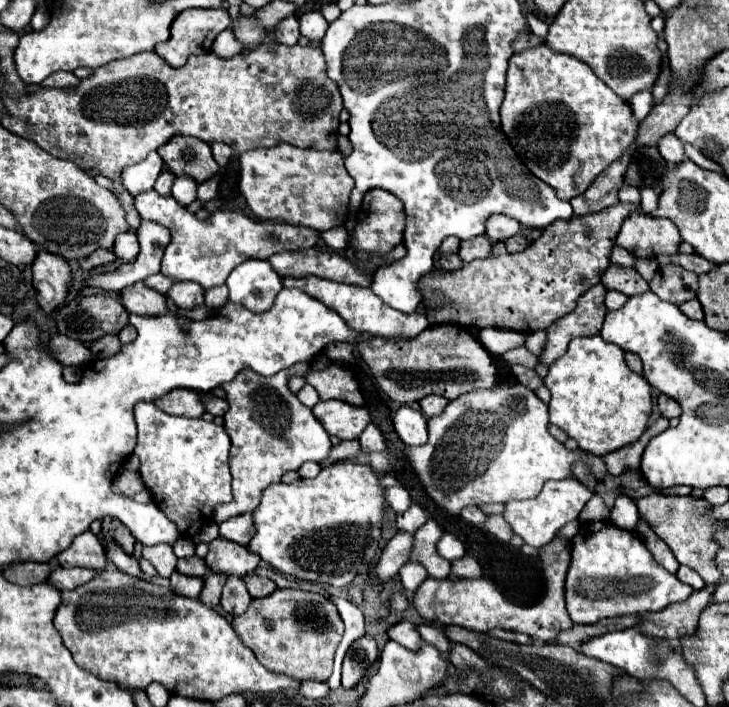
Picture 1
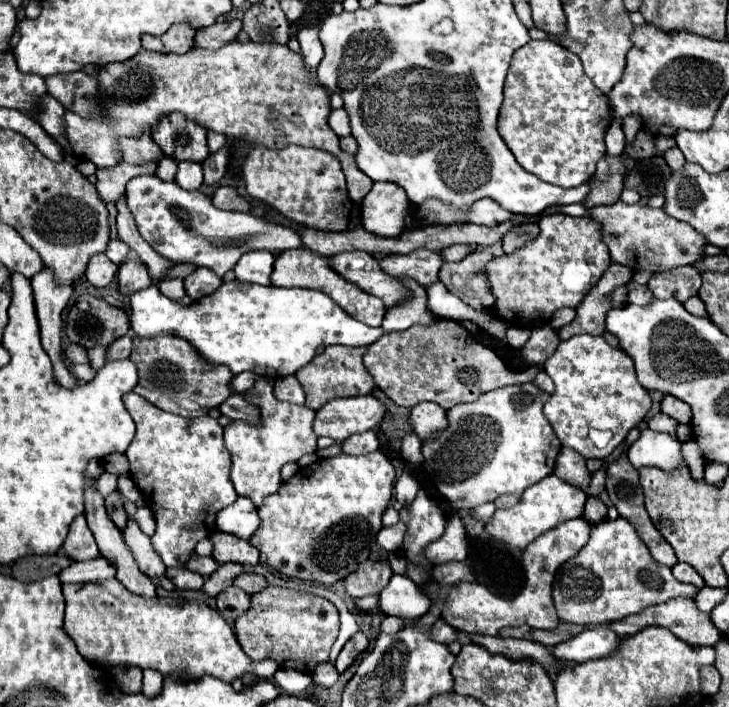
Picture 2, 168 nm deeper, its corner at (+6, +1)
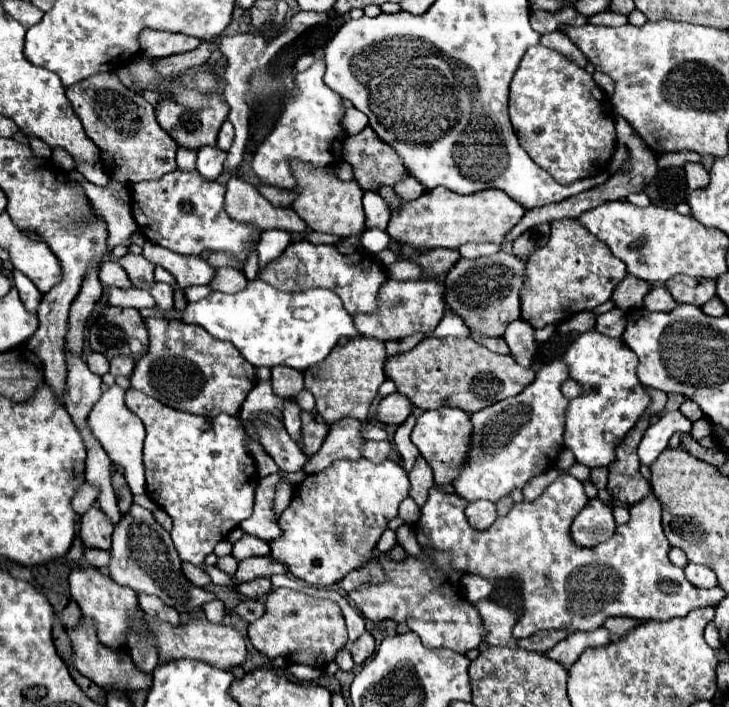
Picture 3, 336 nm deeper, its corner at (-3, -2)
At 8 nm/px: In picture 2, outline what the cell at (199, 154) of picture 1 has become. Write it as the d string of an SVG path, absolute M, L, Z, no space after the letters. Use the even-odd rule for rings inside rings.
M180 113L164 115L158 125L150 129L152 139L164 151L164 155L176 161L196 161L202 163L210 151L206 147L206 129L202 125L190 125Z

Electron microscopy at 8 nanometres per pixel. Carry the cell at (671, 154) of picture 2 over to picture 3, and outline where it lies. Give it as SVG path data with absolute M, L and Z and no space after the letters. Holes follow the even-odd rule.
M693 162L685 164L685 176L687 176L687 186L691 190L701 188L709 182L709 172L701 164L693 164Z

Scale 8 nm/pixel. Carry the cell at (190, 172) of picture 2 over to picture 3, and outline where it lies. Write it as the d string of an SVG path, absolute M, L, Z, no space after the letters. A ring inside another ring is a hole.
M217 146L215 148L201 148L195 168L205 180L215 180L223 172L223 168L221 168L223 160L225 160L225 152L221 152Z

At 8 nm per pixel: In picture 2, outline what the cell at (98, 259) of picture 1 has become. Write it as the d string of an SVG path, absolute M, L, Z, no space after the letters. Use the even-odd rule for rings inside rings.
M98 253L98 255L94 255L90 259L90 263L86 267L86 279L94 287L106 287L106 285L110 285L114 281L116 271L118 271L118 265L114 269L114 263L104 253Z

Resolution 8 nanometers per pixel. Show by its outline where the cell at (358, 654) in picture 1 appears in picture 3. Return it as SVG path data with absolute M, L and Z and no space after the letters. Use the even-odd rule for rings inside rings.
M365 632L365 636L359 636L353 644L351 644L351 656L353 656L353 662L359 666L363 664L367 658L371 658L375 652L375 640L369 632Z

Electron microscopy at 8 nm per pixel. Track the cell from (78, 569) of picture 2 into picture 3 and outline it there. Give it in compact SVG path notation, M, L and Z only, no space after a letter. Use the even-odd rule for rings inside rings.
M137 504L131 506L131 510L119 520L113 532L113 546L111 546L111 562L107 566L109 576L113 582L121 586L129 586L135 592L155 594L165 604L177 608L183 614L193 614L199 610L205 602L215 600L213 594L209 594L203 588L193 586L181 572L181 560L173 548L171 536L167 530L163 530L153 514ZM143 558L143 564L141 564Z

